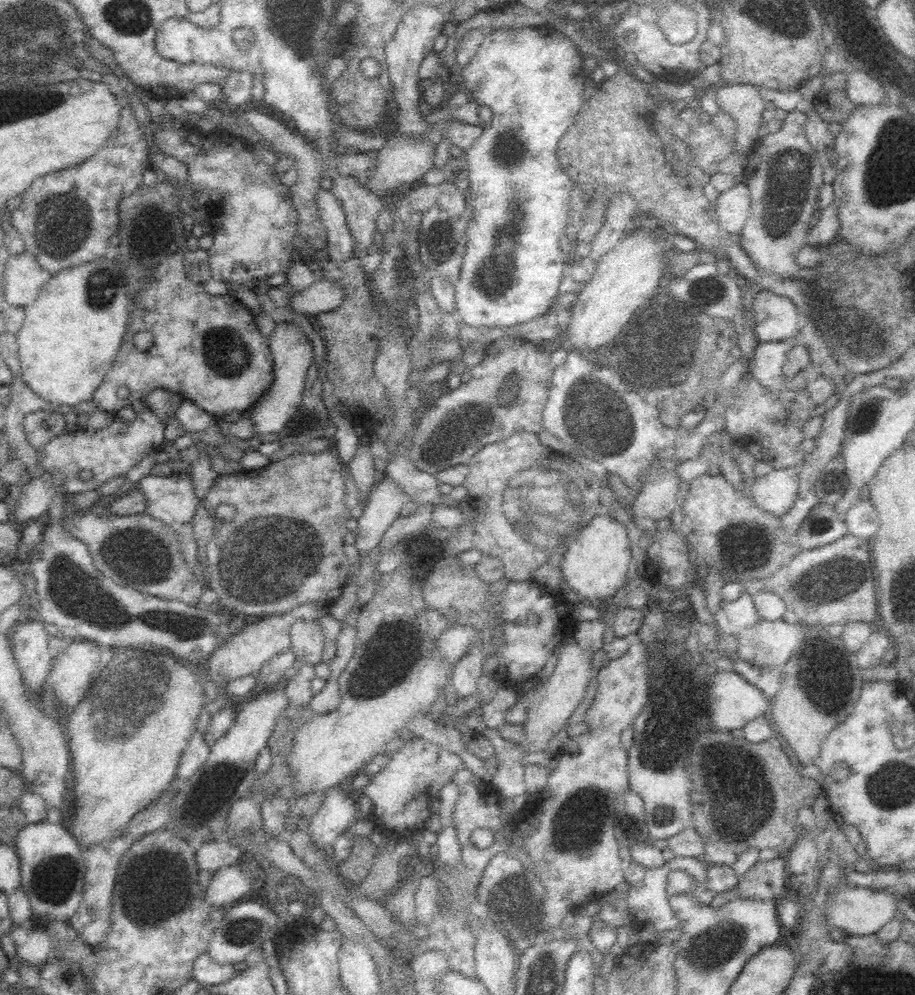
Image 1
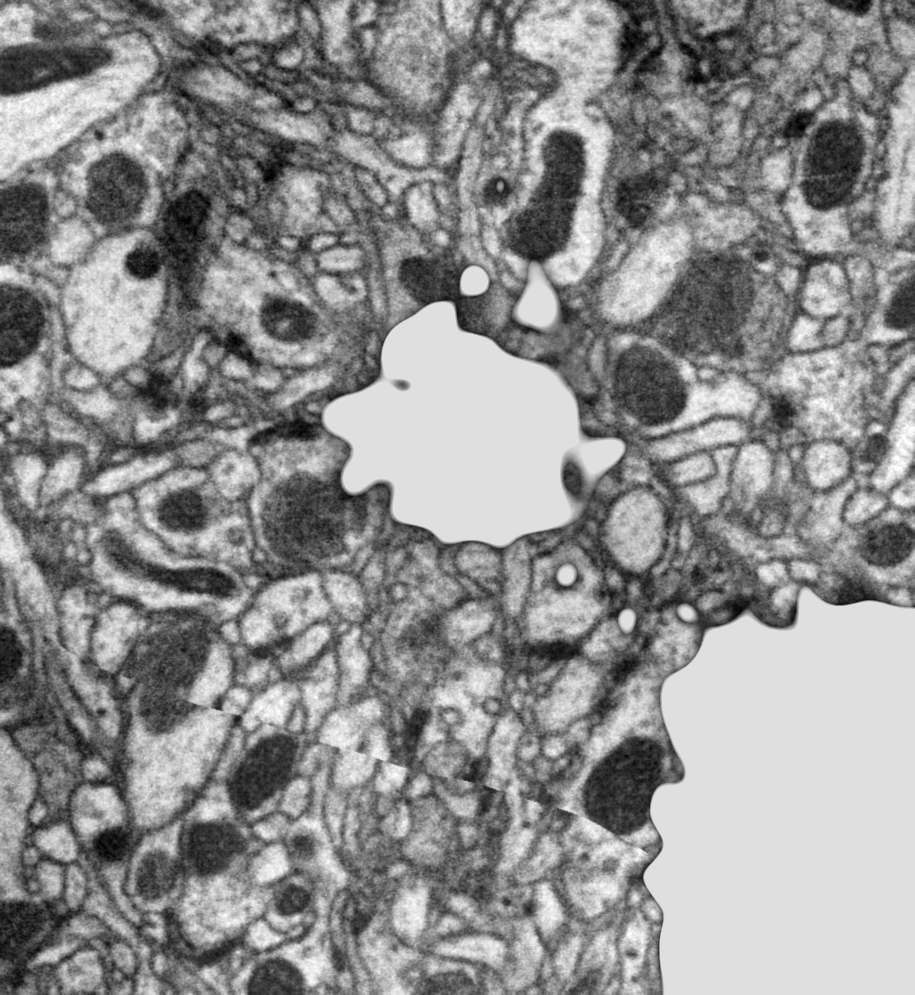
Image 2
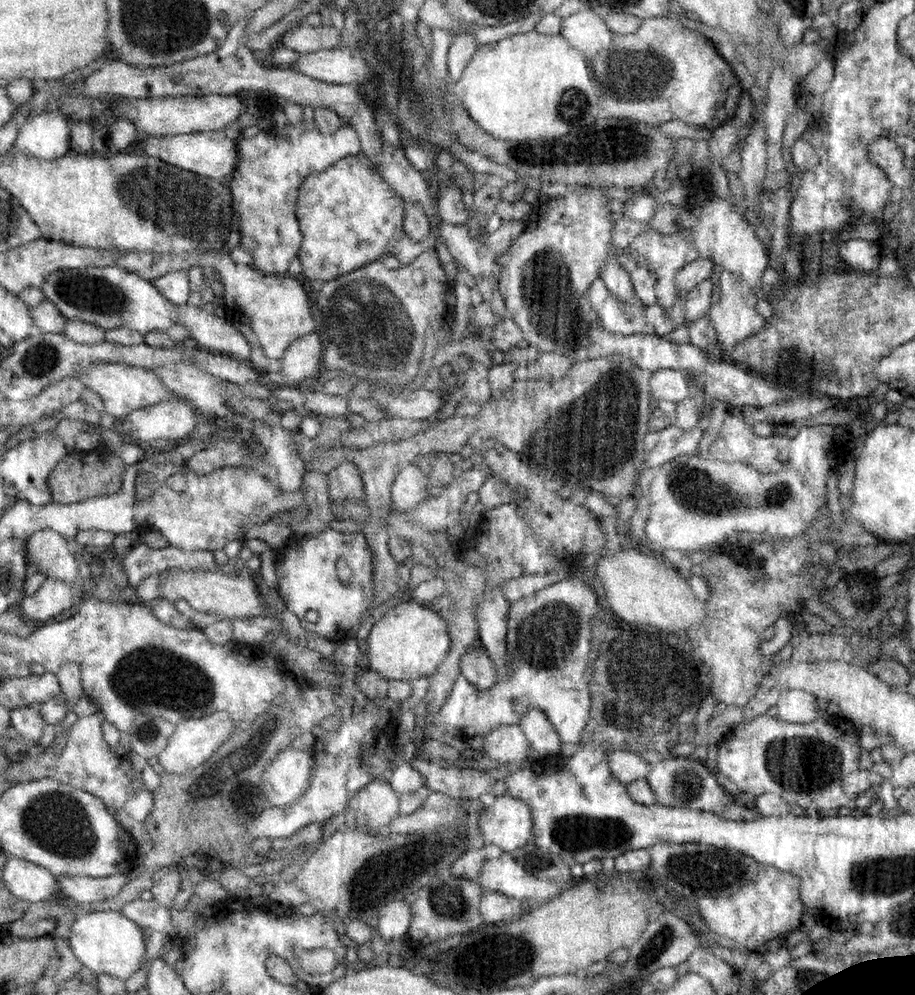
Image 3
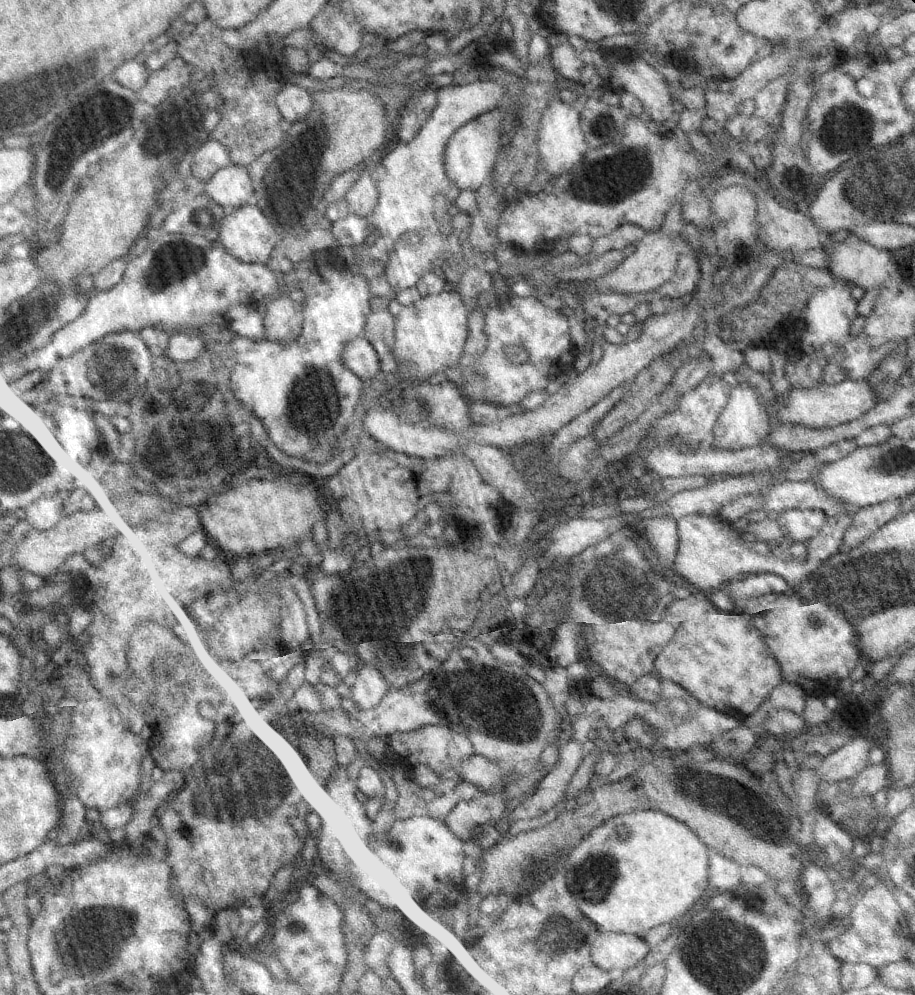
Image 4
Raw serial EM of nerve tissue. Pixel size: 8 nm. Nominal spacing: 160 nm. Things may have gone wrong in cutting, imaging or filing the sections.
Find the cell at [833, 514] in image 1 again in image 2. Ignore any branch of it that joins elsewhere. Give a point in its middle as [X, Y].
[866, 503]

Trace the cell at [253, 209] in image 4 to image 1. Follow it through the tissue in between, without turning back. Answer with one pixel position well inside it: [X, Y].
[777, 491]

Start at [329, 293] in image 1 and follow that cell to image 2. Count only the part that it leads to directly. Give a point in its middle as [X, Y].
[341, 258]

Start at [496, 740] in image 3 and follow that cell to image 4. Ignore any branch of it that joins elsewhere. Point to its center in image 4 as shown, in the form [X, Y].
[283, 321]

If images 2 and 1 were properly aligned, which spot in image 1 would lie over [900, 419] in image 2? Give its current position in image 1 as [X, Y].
[855, 451]

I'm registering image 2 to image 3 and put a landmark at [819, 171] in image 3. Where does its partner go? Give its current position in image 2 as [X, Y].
[250, 42]

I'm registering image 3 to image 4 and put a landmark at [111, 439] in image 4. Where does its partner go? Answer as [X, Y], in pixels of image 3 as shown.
[716, 728]

